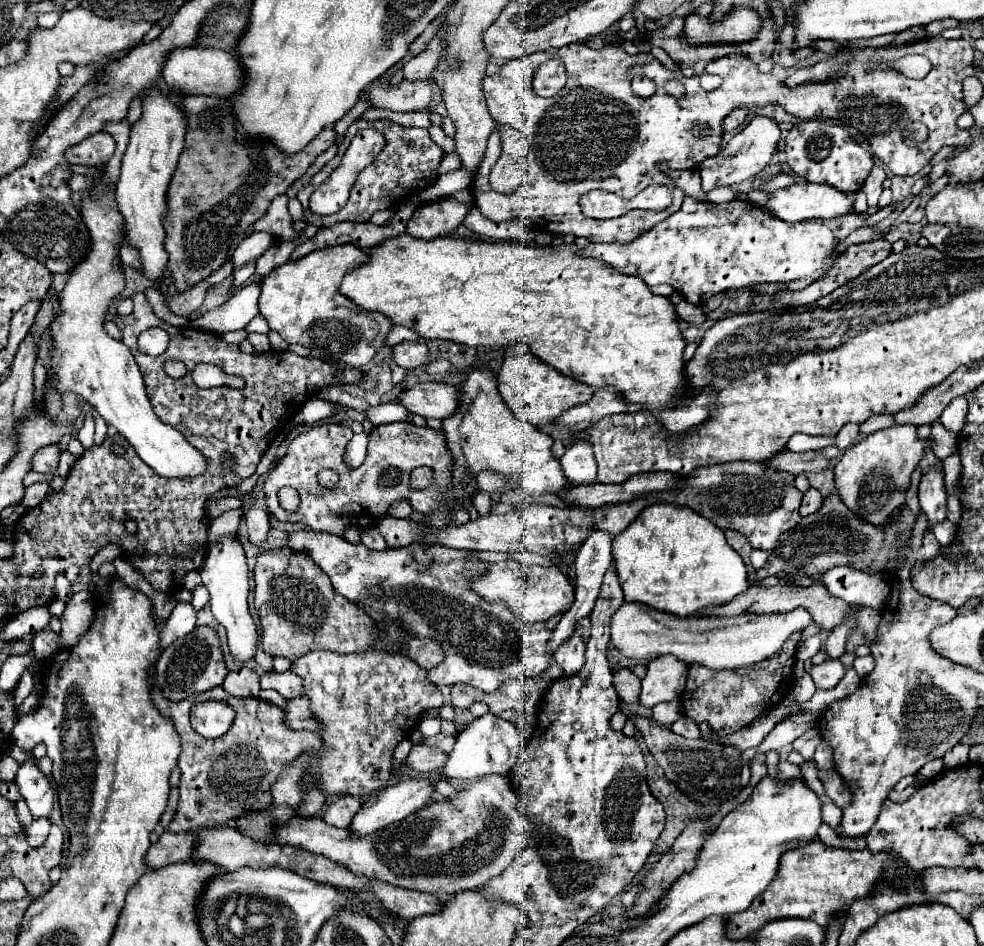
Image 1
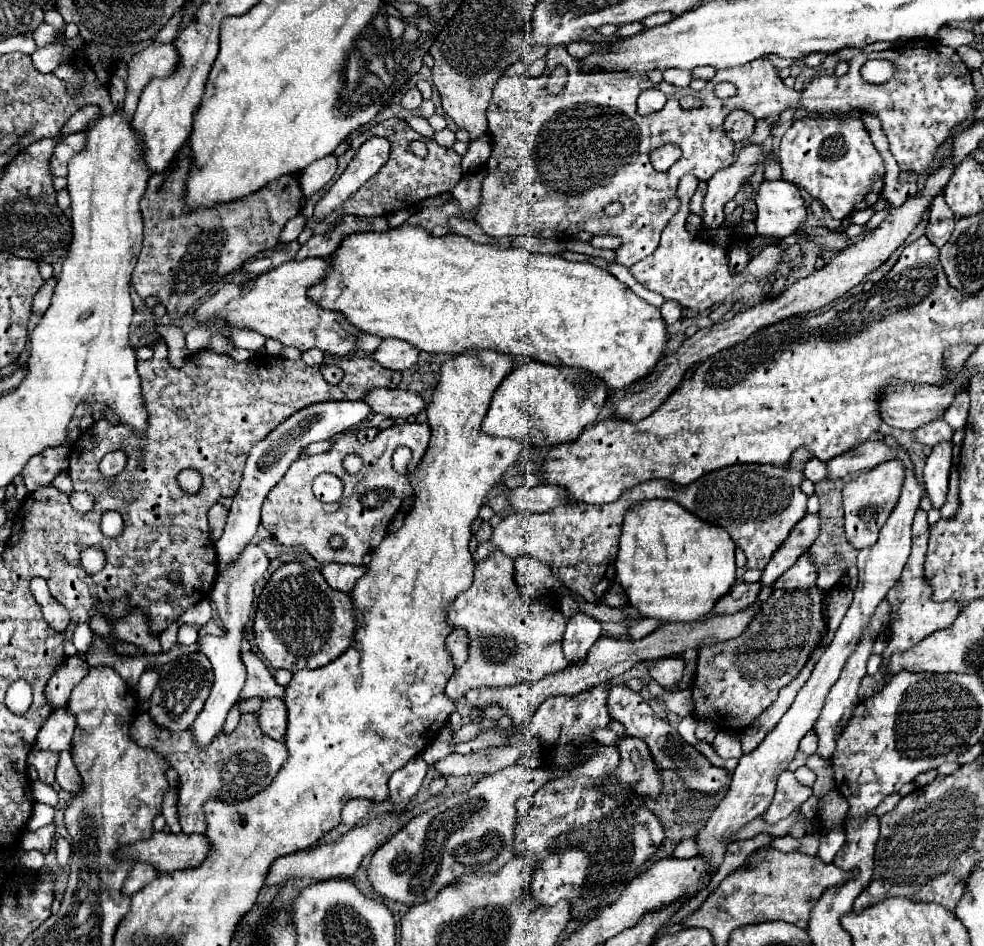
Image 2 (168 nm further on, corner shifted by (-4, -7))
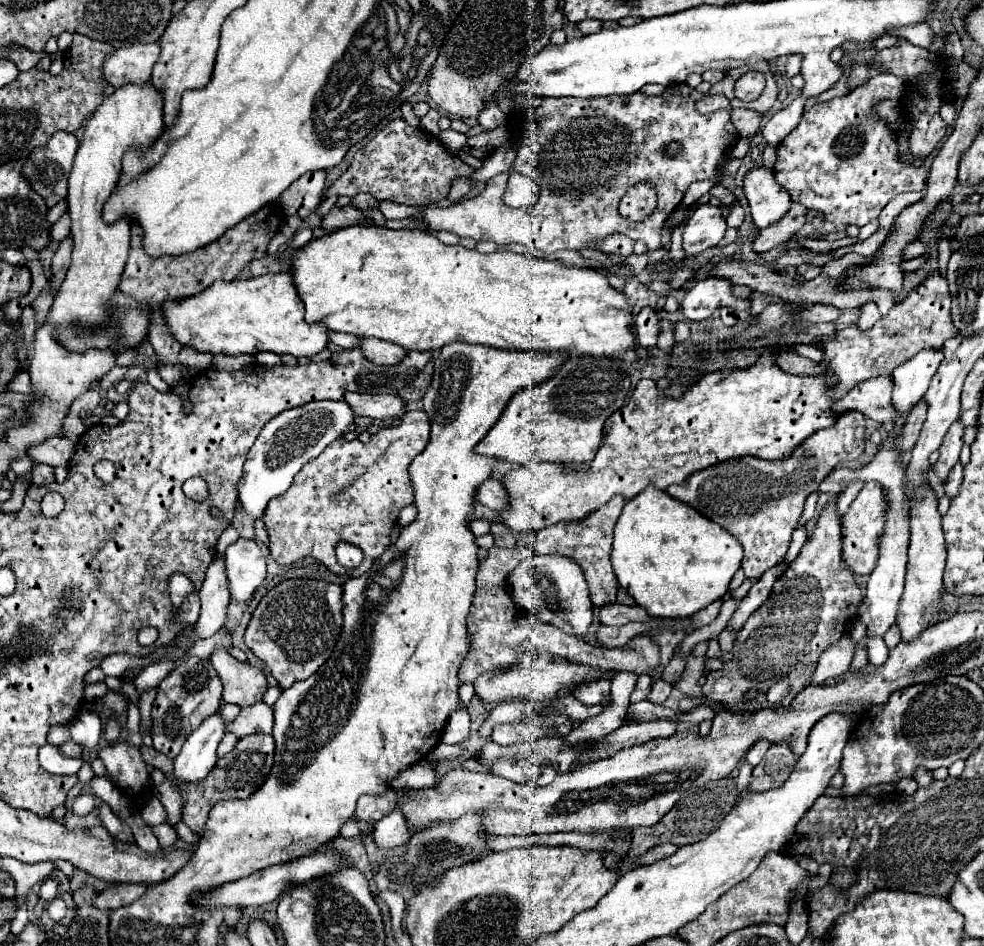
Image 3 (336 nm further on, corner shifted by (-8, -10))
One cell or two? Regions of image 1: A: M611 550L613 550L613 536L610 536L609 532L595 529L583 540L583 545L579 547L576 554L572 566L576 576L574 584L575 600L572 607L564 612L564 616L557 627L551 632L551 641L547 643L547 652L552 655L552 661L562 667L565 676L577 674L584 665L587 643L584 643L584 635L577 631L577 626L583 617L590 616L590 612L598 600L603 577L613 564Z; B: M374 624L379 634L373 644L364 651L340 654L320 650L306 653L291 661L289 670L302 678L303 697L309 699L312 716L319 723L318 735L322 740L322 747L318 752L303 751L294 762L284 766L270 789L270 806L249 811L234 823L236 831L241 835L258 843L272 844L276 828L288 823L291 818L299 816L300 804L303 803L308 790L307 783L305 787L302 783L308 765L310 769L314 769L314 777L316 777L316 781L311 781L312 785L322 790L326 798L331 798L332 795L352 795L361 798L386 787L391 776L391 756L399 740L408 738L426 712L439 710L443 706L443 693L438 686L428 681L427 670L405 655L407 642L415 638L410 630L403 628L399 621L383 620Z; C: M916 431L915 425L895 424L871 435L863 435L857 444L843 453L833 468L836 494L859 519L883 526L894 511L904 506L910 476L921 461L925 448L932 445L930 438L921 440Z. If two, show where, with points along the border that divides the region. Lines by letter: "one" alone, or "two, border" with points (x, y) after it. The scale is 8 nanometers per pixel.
A: two, border (576, 631), (563, 642), (552, 654)
B: one
C: one

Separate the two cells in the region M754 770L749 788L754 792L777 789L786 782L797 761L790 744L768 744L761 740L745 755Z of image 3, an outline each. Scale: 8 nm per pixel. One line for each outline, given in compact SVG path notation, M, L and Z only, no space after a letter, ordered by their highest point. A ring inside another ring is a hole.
M758 741L757 744L753 745L753 748L750 748L749 752L745 755L745 760L748 761L752 767L756 767L759 761L762 761L762 758L765 757L765 754L770 747L771 744L768 744L768 741Z
M771 744L765 757L752 771L749 788L754 792L777 789L786 782L797 761L790 744Z

